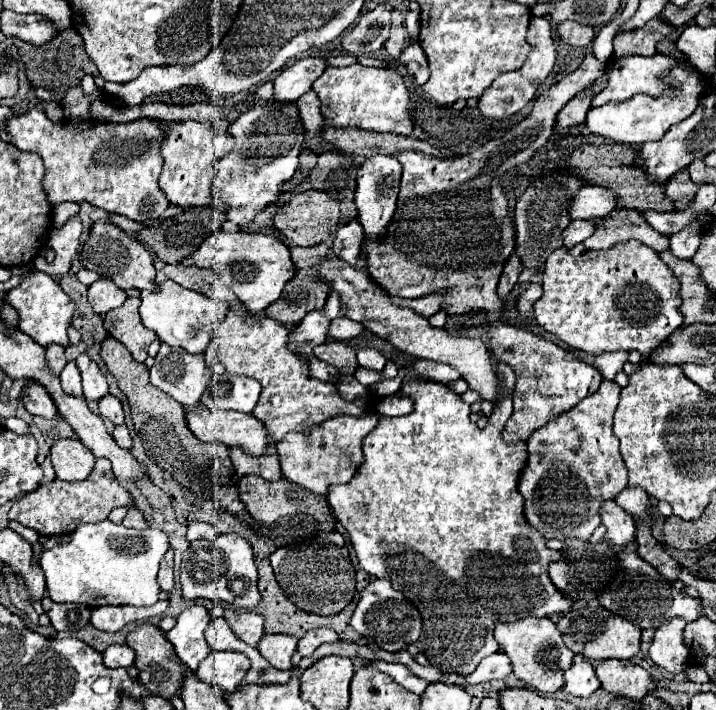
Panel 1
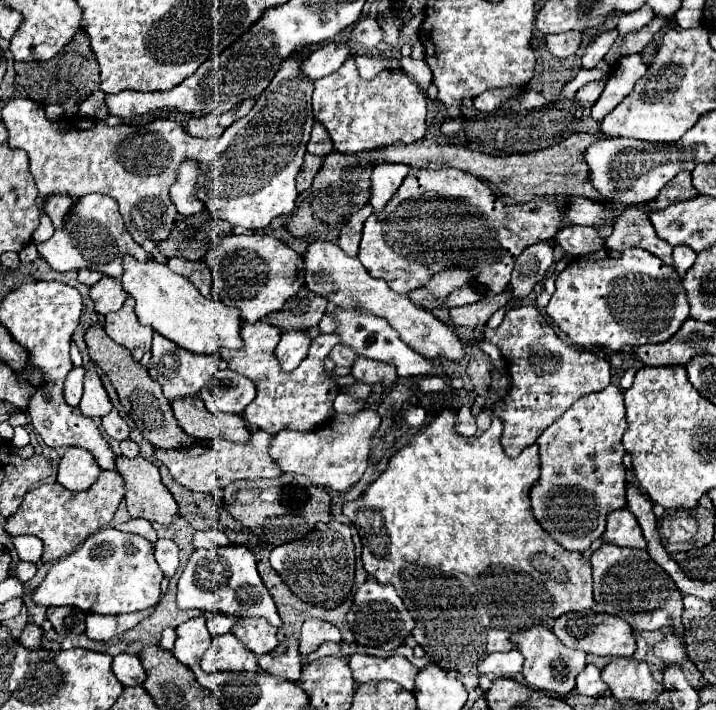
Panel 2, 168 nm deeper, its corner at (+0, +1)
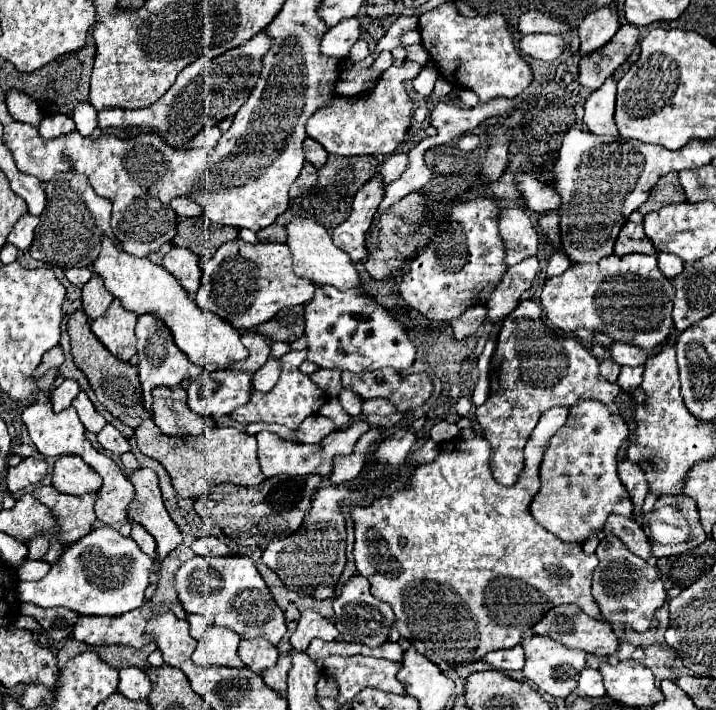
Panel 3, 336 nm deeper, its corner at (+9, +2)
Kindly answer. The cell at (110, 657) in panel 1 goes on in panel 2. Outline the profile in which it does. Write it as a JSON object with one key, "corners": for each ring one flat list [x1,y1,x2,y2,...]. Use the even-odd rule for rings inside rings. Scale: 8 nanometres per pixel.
{"corners":[[116,655,112,669,124,687,138,687,146,681,146,671,136,655]]}

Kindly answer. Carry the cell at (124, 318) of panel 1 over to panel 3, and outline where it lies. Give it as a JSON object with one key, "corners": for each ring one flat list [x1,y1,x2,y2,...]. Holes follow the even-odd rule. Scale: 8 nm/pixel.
{"corners":[[115,298,109,306,109,310,91,322,93,334,103,342,103,346,117,358,129,360,135,350,135,326,137,316,133,312,127,312,121,308,119,300]]}

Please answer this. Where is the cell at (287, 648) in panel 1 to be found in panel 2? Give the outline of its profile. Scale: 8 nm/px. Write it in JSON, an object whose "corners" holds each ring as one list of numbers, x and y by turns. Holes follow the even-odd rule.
{"corners":[[288,639,280,643,280,647,272,651,272,655,262,655,258,659,258,665,270,675,298,683,302,671,302,655,298,653,298,641]]}

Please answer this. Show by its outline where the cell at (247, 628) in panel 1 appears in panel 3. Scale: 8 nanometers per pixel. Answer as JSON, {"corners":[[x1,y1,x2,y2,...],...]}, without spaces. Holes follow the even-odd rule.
{"corners":[[241,638,239,658,257,674,261,674,265,668,275,666,277,654,277,648,271,646,267,638]]}

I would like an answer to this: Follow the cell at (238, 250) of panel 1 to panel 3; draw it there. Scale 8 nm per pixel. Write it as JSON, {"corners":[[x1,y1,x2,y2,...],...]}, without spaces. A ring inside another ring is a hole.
{"corners":[[241,238,229,240,219,246,211,258,201,260,203,280,197,292,197,302,203,310,231,322,237,330,253,330,271,320,281,308,307,304,313,298,315,286,305,278,297,278,291,270,291,262,293,258,287,244,251,244]]}

